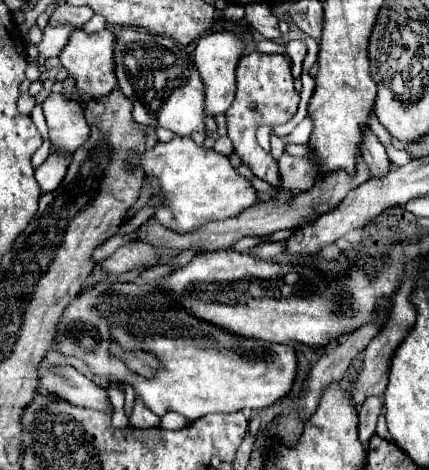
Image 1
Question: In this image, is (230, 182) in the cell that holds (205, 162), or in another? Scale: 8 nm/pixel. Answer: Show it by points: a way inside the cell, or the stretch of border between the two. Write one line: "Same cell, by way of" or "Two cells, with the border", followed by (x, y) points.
Same cell, by way of (216, 183)

